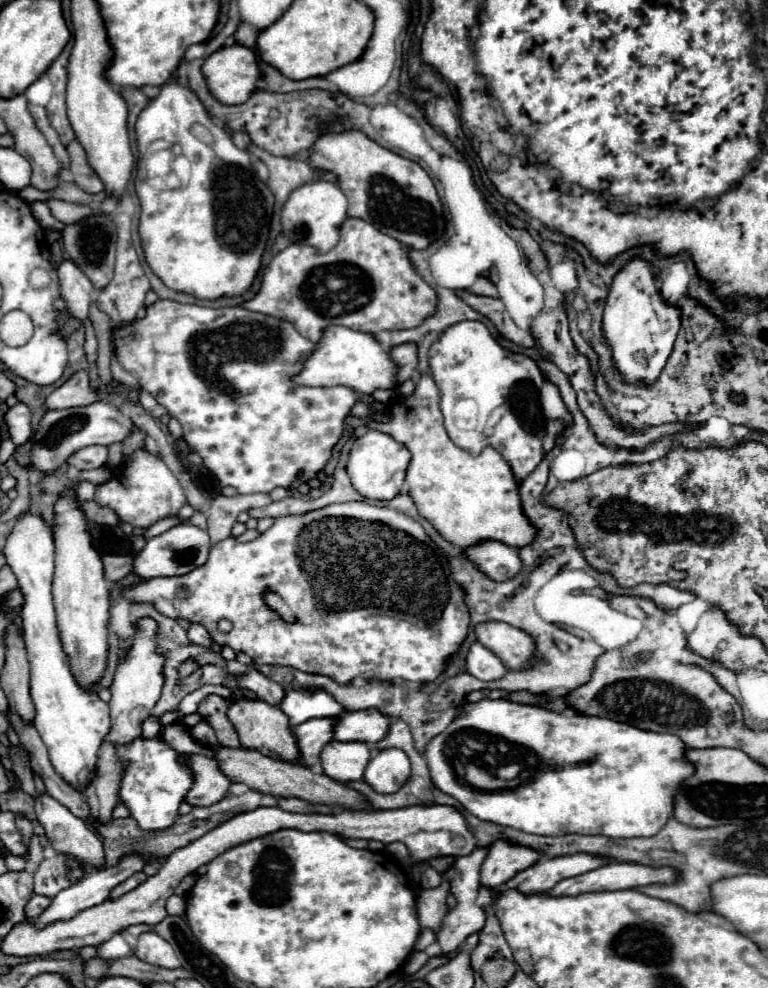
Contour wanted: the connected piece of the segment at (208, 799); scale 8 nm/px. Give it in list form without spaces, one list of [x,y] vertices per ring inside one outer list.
[[[187,756],[195,774],[195,784],[187,792],[187,802],[191,806],[211,806],[223,800],[229,792],[229,786],[233,784],[219,768],[219,762],[215,758],[207,756]]]

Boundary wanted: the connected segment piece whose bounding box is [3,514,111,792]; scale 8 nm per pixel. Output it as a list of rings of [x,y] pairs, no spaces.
[[[25,514],[15,522],[3,552],[7,564],[17,576],[19,588],[25,594],[23,640],[27,648],[27,660],[31,664],[31,698],[37,712],[33,726],[49,750],[49,760],[55,772],[69,786],[83,792],[83,788],[87,788],[87,784],[91,784],[91,780],[97,776],[97,750],[111,730],[109,706],[97,696],[95,690],[87,690],[75,680],[59,642],[51,598],[53,534],[49,524],[43,520],[43,516]]]

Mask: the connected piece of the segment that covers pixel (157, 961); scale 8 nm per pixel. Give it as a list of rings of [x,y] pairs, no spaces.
[[[143,932],[137,938],[137,954],[139,960],[161,966],[161,968],[179,968],[179,958],[175,956],[175,950],[167,940],[163,940],[155,932]]]

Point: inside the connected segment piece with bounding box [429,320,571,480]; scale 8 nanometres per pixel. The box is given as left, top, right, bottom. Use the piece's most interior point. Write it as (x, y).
(481, 383)

